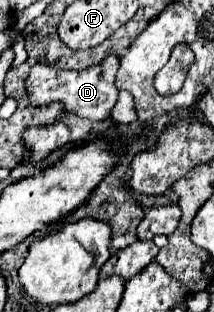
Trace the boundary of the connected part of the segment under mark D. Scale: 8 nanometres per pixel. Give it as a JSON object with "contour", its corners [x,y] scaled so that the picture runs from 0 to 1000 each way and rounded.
{"contour":[[[519,179],[491,186],[472,205],[425,212],[407,224],[257,224],[238,205],[182,199],[145,218],[117,282],[136,301],[136,327],[154,340],[210,340],[238,327],[285,327],[294,353],[388,372],[407,385],[491,385],[509,378],[537,327],[547,327],[547,282],[537,282],[537,237],[556,224],[556,186]]]}

